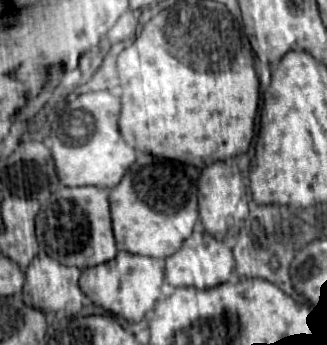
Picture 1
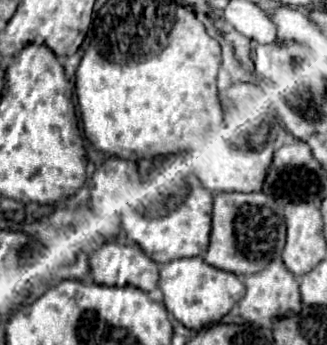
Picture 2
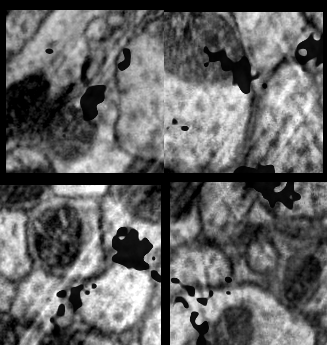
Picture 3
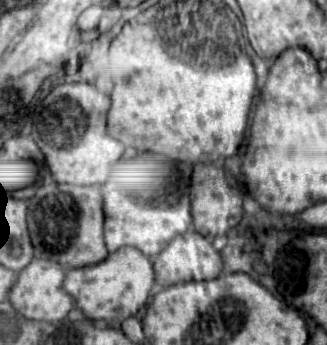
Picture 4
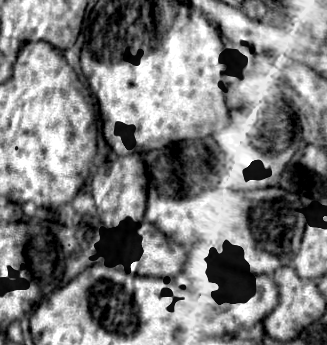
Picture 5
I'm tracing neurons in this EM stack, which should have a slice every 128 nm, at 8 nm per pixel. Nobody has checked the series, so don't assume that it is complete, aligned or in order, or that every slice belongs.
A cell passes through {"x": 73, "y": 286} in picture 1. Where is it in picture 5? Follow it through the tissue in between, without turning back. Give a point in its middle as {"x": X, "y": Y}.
{"x": 298, "y": 302}

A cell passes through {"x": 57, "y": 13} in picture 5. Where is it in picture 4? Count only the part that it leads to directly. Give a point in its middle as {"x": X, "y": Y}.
{"x": 278, "y": 17}

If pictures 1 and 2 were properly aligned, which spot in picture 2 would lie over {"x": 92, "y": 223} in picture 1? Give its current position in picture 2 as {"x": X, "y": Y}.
{"x": 226, "y": 229}

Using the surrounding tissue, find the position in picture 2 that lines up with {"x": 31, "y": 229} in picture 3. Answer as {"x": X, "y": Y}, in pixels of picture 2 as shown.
{"x": 284, "y": 223}

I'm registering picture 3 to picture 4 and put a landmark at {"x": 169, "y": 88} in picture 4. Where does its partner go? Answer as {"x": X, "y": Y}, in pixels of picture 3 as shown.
{"x": 164, "y": 100}

